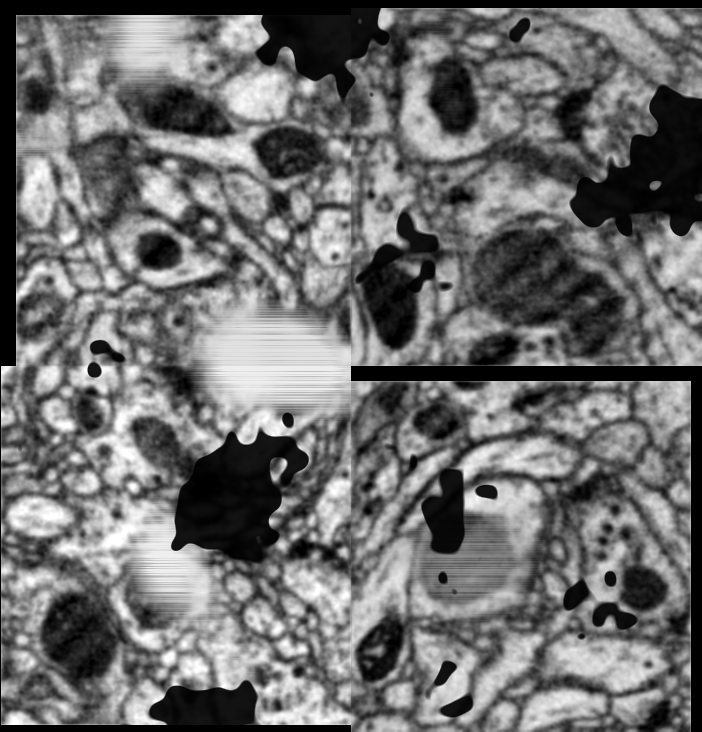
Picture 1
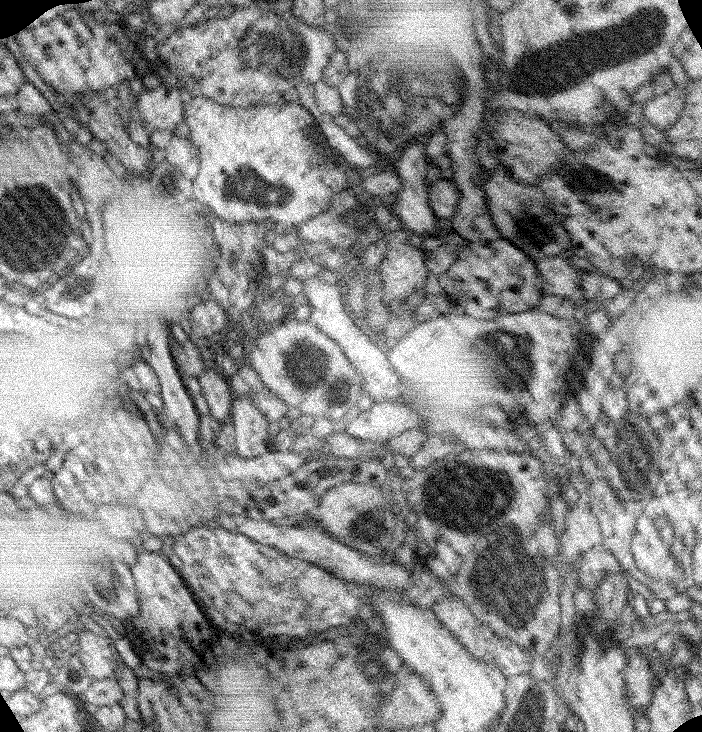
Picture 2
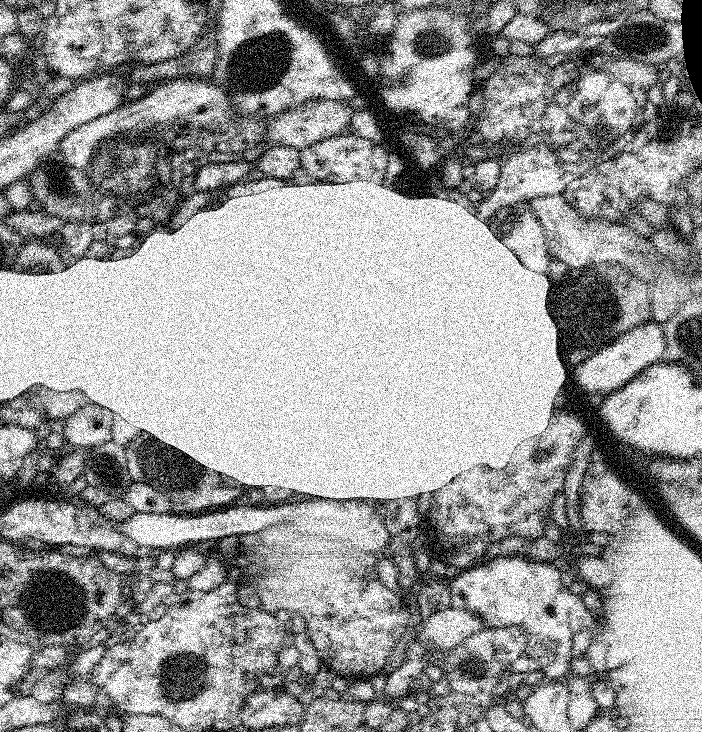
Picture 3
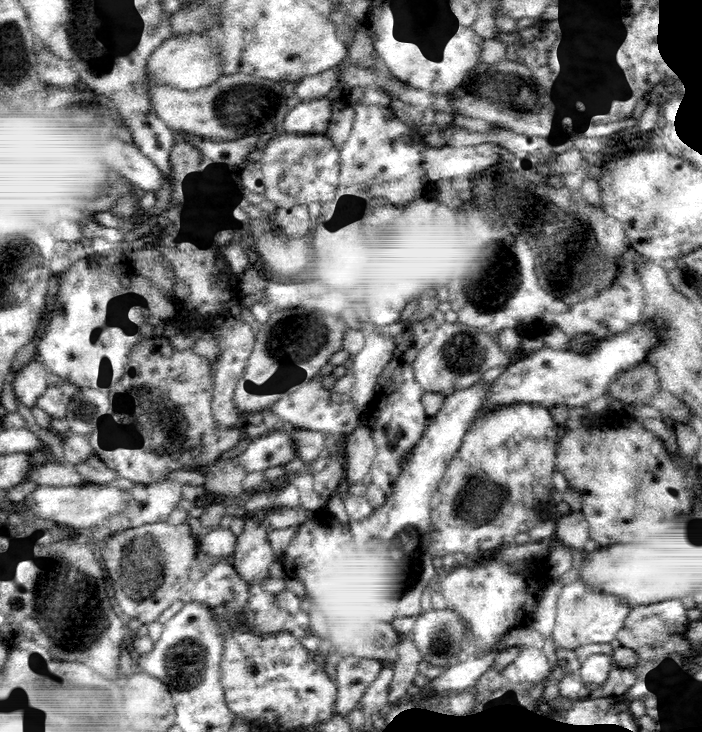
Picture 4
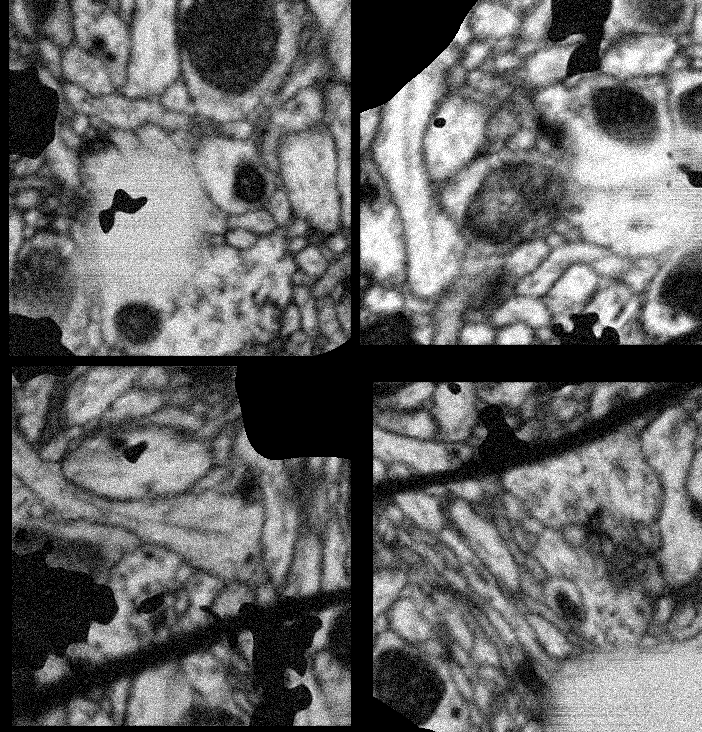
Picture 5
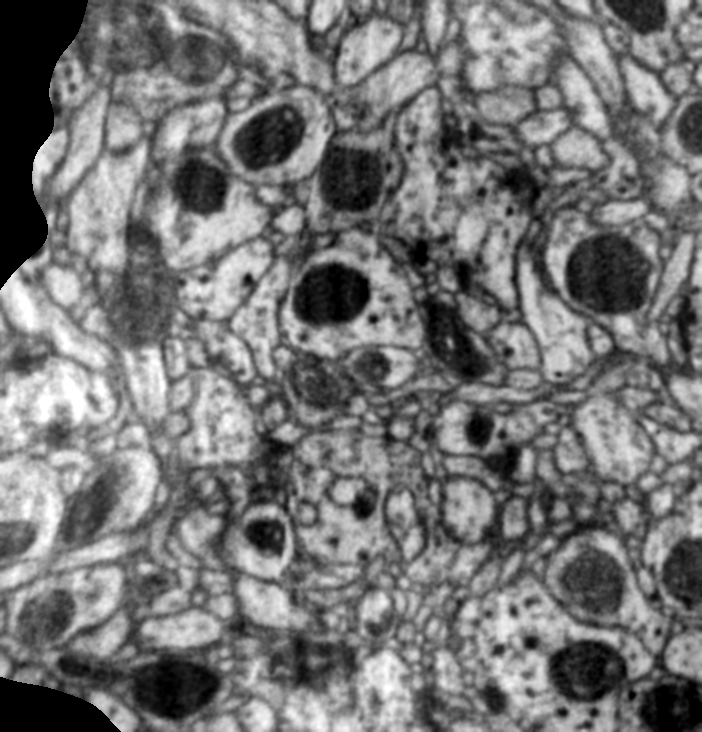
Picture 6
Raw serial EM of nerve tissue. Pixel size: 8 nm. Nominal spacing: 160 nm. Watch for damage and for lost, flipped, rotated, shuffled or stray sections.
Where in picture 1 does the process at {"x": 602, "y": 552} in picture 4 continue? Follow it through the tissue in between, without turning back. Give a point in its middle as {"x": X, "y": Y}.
{"x": 611, "y": 664}

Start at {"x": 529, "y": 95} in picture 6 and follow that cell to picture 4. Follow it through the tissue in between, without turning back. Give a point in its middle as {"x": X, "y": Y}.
{"x": 637, "y": 387}

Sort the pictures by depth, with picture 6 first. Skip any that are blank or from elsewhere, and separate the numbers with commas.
6, 5, 1, 4, 2, 3

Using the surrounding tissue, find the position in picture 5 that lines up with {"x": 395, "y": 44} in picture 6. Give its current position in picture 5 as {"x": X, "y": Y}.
{"x": 142, "y": 494}

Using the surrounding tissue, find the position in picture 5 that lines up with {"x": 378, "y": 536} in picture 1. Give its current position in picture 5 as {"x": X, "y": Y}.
{"x": 145, "y": 72}

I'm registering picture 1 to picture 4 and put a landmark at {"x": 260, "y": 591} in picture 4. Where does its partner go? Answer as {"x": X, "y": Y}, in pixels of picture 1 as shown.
{"x": 269, "y": 628}

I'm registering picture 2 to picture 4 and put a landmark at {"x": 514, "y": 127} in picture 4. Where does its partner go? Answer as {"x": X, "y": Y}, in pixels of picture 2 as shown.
{"x": 603, "y": 485}

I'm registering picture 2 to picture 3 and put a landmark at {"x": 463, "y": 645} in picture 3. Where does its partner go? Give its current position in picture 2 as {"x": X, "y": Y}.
{"x": 123, "y": 574}

